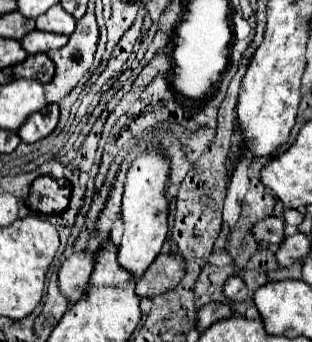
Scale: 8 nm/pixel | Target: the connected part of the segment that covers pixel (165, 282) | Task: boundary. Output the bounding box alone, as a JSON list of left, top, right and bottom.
[135,255,185,299]

